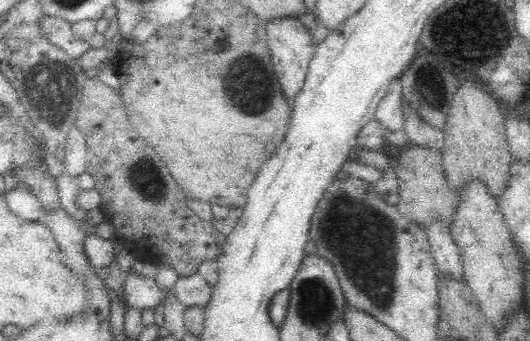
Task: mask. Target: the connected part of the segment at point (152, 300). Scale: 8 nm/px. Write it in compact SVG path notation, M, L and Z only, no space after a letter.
M133 270L123 277L123 297L127 305L141 311L153 311L163 301L164 295L153 277L144 277Z

